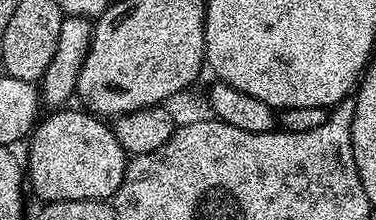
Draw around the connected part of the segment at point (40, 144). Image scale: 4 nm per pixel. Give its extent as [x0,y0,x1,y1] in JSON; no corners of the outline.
[27,108,127,203]

